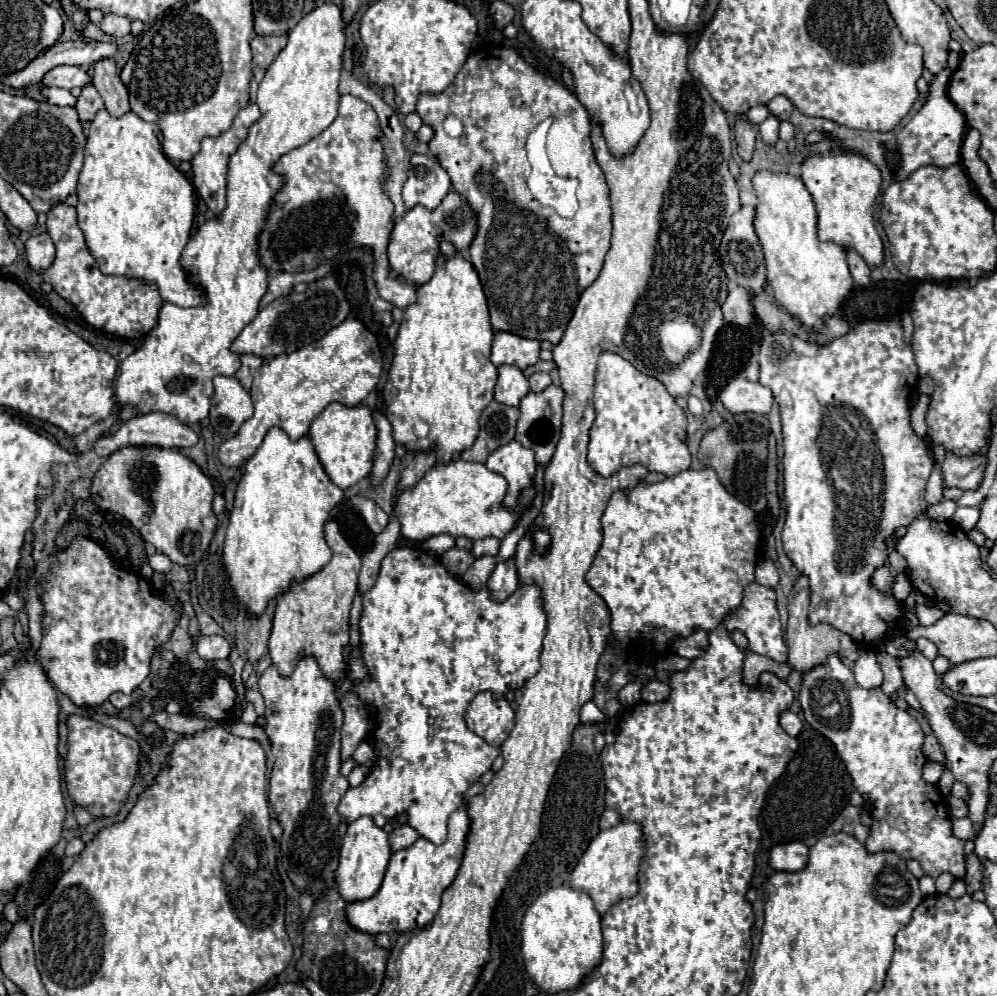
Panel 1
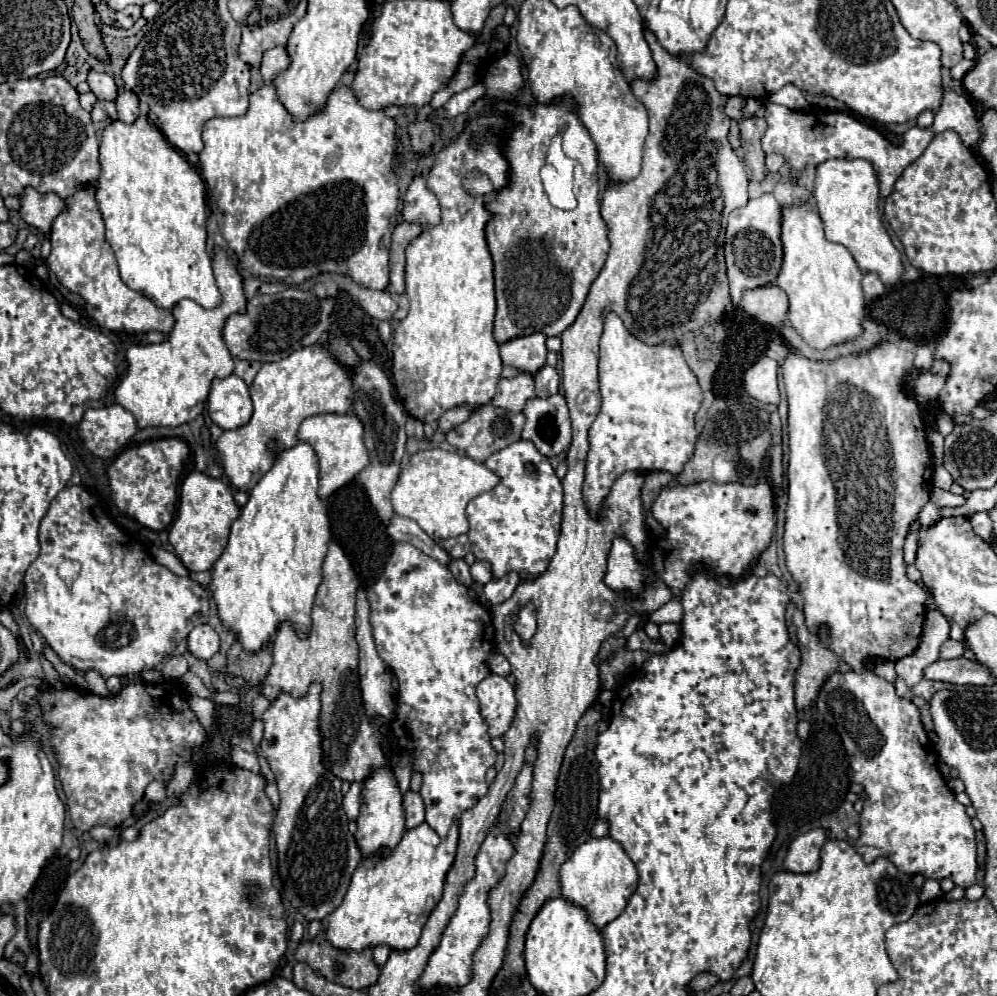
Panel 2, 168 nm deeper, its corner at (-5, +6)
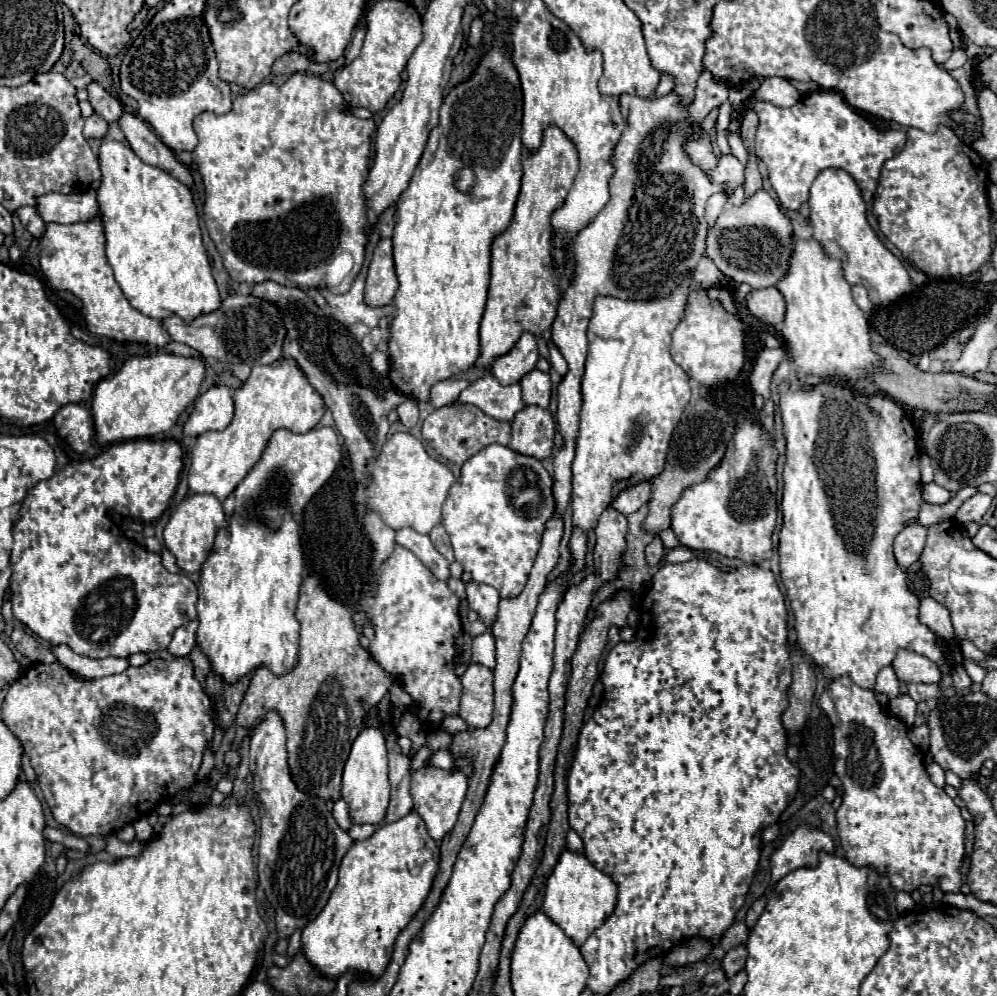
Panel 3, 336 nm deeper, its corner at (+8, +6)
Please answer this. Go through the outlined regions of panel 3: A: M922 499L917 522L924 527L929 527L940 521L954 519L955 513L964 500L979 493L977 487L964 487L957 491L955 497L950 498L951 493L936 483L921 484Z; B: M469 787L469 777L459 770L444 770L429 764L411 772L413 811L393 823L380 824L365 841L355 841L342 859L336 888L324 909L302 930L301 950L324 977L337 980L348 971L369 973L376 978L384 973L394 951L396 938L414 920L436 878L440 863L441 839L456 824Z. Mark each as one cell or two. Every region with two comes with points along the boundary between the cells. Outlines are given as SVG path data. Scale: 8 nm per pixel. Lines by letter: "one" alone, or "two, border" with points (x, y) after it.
A: two, border (951, 499), (939, 504), (923, 502)
B: two, border (413, 810), (423, 821), (427, 832), (440, 842)

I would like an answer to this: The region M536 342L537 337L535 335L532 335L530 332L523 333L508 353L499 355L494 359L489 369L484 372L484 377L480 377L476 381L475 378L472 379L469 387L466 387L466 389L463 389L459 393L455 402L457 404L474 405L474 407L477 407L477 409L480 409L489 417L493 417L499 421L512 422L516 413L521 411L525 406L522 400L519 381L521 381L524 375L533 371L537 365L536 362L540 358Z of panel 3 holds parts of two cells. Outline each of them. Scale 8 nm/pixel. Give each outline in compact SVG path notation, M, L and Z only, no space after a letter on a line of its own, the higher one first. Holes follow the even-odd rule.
M530 332L523 333L508 353L494 359L487 371L502 385L519 383L524 375L533 371L540 358L536 342L535 335Z
M488 371L484 377L472 379L471 384L459 393L457 404L474 405L489 417L512 422L513 417L525 406L519 383L502 385Z

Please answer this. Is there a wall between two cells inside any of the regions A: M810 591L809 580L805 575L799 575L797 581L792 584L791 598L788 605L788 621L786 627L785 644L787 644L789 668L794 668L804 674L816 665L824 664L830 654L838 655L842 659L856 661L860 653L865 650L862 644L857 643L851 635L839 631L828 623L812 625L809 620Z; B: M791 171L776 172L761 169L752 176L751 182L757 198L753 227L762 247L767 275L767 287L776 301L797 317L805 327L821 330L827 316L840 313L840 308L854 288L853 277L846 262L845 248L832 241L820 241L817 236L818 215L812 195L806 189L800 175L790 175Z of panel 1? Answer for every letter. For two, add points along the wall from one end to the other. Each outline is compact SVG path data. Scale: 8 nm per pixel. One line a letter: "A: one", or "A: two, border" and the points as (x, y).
A: one
B: one

